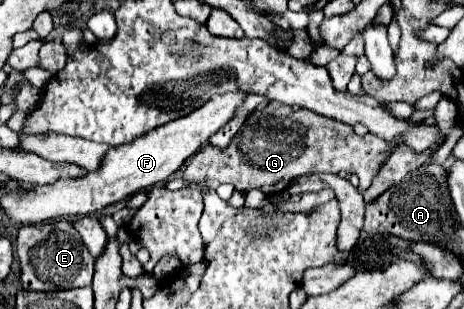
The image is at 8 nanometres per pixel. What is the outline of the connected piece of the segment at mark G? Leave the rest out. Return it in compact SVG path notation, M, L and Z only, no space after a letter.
M271 101L263 111L253 113L243 123L227 147L221 149L207 143L201 151L197 151L185 167L183 177L195 183L207 177L205 181L213 189L221 183L231 183L235 191L241 193L261 189L267 195L277 195L301 175L345 171L357 173L363 185L361 191L365 191L393 151L393 145L371 133L359 137L349 125L329 121L327 117L317 117L317 113L309 113L307 109L293 111L289 105Z

